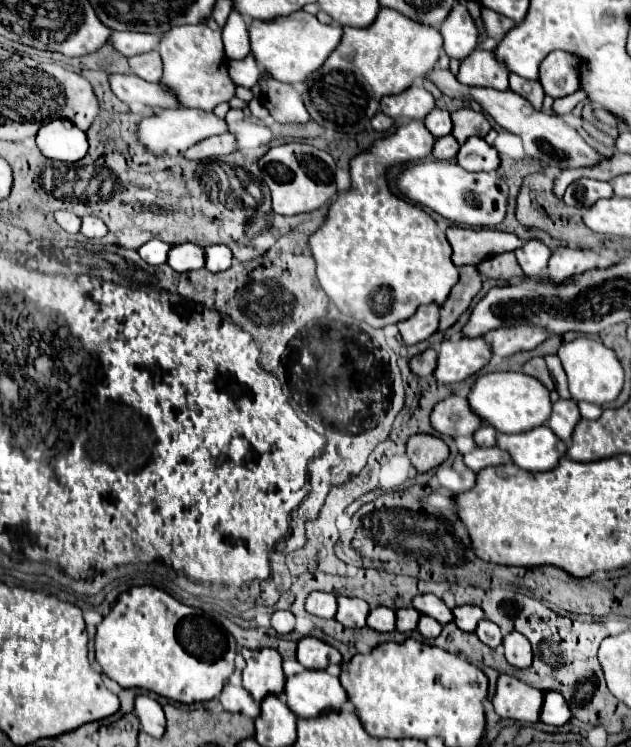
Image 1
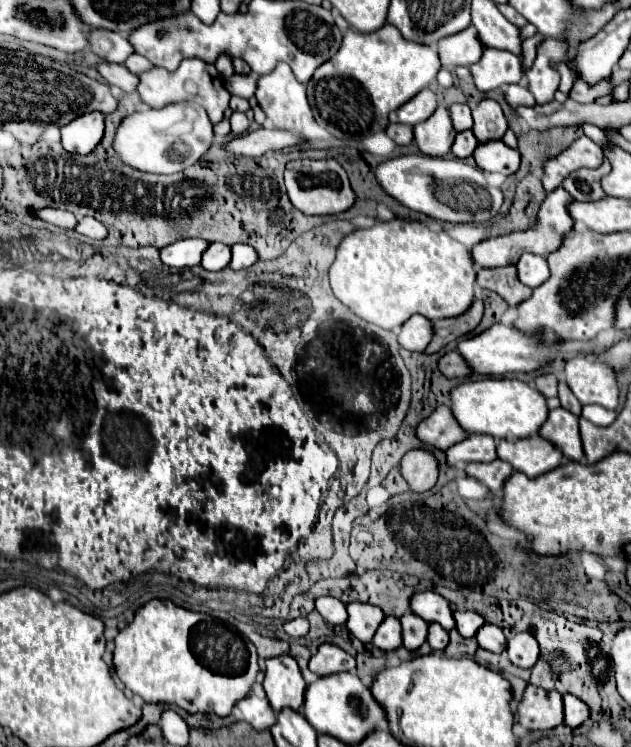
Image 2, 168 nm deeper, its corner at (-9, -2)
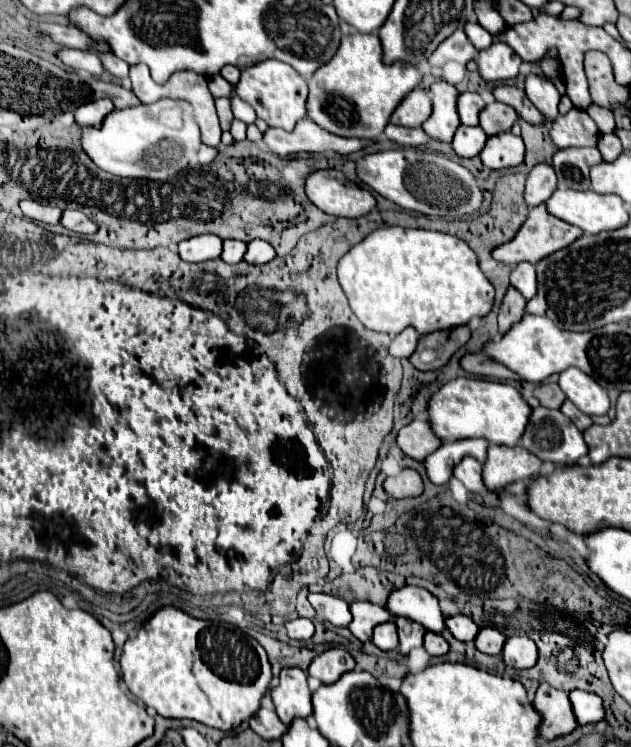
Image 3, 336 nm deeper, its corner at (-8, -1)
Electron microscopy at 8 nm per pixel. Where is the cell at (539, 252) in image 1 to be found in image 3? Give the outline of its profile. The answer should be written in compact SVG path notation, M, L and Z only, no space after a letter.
M521 262L513 268L511 272L511 286L521 292L525 300L531 300L537 292L537 282L535 282L535 266L529 262Z

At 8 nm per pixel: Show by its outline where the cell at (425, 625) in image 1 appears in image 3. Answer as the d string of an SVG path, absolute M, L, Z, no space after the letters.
M427 632L427 634L425 634L425 650L427 650L431 656L443 656L443 654L447 654L449 644L445 642L445 638L443 638L441 634Z

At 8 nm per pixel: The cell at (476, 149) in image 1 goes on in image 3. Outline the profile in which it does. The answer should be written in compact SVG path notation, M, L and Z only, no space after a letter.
M511 132L495 134L487 140L481 160L487 168L491 170L501 170L501 168L511 168L523 162L525 156L525 144L521 136L515 136Z

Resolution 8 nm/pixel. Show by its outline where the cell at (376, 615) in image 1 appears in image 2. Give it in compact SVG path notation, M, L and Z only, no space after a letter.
M384 617L384 621L380 623L380 627L372 639L372 643L382 651L392 651L392 649L402 645L400 631L402 631L402 625L396 617Z

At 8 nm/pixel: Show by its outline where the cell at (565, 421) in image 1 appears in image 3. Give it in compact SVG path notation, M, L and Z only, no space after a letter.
M533 408L527 428L521 436L521 446L525 450L529 450L531 454L535 454L537 458L541 458L543 462L557 462L557 464L565 464L565 466L573 466L579 462L579 458L583 458L587 454L587 444L583 440L583 434L575 428L575 424L559 410L551 410L551 408Z

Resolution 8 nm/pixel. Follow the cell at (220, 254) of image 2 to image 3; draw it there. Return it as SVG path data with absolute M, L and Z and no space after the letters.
M225 240L221 258L229 264L237 264L237 262L243 260L245 252L247 252L247 242L243 242L243 240Z

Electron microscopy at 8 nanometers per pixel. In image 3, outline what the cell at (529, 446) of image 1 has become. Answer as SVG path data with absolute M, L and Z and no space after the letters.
M489 446L487 460L483 464L483 484L489 492L499 492L511 482L537 476L541 470L539 458L535 454L527 454L523 446L503 448L503 446Z

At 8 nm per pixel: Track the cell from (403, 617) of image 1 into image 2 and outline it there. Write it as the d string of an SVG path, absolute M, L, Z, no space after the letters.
M416 613L402 615L400 623L402 623L402 645L410 651L418 649L426 641L428 623L422 617L418 617Z

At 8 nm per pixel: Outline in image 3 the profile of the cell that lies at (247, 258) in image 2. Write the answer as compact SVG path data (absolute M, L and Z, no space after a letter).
M253 240L247 244L247 254L245 254L245 260L249 264L267 264L275 258L275 248L265 242L265 240Z

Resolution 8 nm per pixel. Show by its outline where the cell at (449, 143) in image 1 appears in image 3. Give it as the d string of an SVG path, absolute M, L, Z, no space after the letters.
M459 126L455 136L453 136L453 150L463 156L463 158L471 158L477 156L483 146L487 142L487 134L483 132L481 126Z

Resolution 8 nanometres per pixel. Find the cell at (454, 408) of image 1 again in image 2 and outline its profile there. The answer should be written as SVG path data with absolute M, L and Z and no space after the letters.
M440 405L428 419L424 419L424 423L418 425L416 435L438 449L448 449L468 437L468 431L460 427L448 405Z

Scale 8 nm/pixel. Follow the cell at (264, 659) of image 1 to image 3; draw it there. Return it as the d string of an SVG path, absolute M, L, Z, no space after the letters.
M299 668L283 670L283 674L279 674L279 680L281 684L271 690L277 716L285 722L285 726L291 726L295 718L309 718L313 714L313 706L307 674Z

